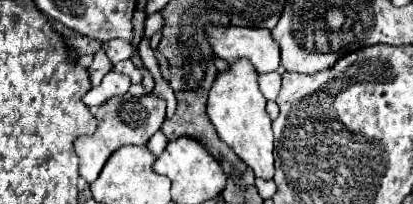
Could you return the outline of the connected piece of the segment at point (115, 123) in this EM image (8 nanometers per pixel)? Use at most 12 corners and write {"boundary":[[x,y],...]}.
{"boundary":[[117,95],[97,131],[75,139],[79,175],[93,183],[123,145],[145,145],[165,119],[155,95]]}

